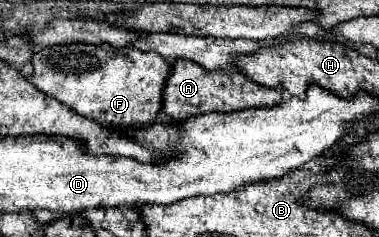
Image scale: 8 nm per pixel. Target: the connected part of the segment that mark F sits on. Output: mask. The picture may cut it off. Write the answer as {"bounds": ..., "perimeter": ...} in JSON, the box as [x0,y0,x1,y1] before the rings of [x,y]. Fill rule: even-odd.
{"bounds":[31,43,171,127],"perimeter":[[[71,43],[71,45],[53,45],[41,47],[31,57],[31,83],[45,95],[61,101],[69,109],[77,111],[83,117],[97,121],[103,127],[141,127],[155,121],[161,111],[161,93],[163,83],[171,71],[167,59],[157,53],[145,53],[135,47],[113,49],[111,45],[89,45],[89,43]]]}

